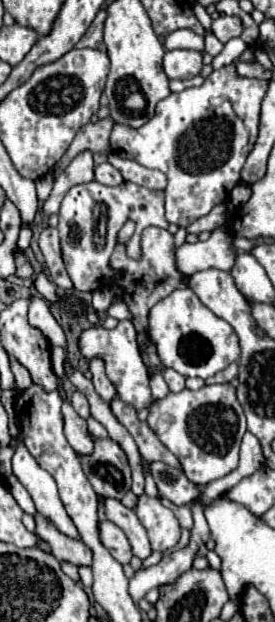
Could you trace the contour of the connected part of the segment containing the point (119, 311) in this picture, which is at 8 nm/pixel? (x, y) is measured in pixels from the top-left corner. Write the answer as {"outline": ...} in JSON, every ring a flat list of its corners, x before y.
{"outline":[[118,301,118,303,112,303,110,305,110,309,108,309,108,315,110,317,124,317,124,319,134,319,134,315,130,313,130,309,128,309,128,305,124,303,124,301]]}

